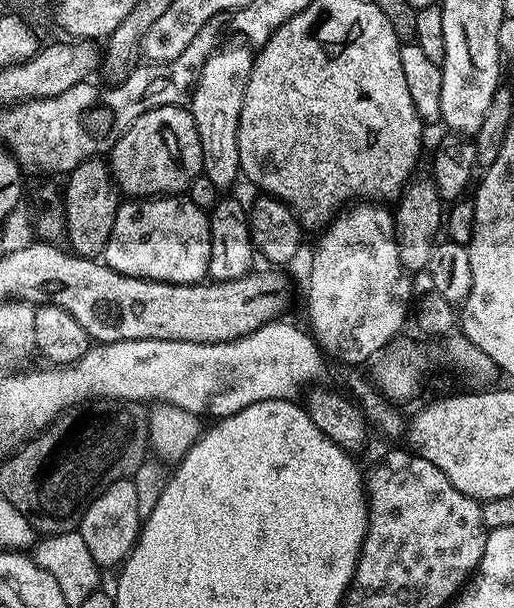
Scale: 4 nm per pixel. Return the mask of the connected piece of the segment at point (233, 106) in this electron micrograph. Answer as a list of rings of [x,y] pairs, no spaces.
[[[242,44],[219,47],[206,59],[204,70],[200,72],[188,105],[202,143],[202,175],[219,190],[226,190],[226,187],[240,180],[242,171],[238,127],[240,110],[244,106],[244,90],[248,90],[248,78],[252,74],[255,57],[255,53],[249,52],[245,48],[247,45]]]

